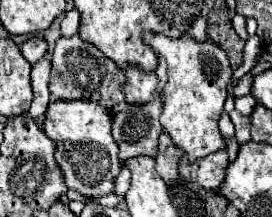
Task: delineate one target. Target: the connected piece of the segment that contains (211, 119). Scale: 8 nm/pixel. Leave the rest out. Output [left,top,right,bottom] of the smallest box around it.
[144,33,232,163]

